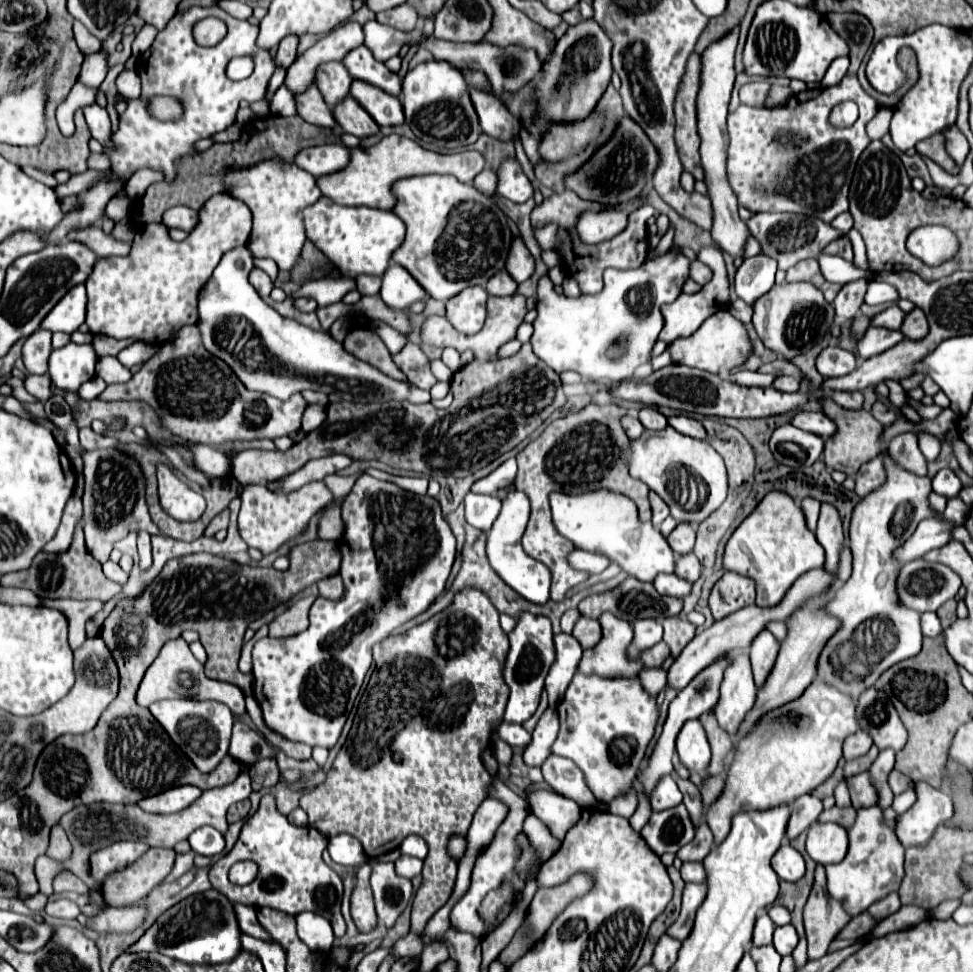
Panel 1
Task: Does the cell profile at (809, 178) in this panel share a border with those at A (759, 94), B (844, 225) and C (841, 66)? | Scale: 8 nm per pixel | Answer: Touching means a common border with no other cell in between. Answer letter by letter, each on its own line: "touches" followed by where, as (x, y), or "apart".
A: touches (752, 106)
B: touches (838, 216)
C: touches (834, 84)

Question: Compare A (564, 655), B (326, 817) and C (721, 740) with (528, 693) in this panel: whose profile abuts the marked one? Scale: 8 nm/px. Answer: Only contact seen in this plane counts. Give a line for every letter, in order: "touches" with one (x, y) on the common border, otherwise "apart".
A: touches (553, 661)
B: touches (504, 680)
C: apart

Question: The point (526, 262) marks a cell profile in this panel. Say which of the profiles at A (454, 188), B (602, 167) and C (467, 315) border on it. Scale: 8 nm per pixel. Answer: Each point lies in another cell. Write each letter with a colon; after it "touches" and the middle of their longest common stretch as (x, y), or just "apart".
A: touches (508, 254)
B: apart
C: apart

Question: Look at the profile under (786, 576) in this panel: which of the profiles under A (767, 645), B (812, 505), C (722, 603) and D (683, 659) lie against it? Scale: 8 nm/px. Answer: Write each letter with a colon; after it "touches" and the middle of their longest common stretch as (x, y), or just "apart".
A: apart
B: touches (805, 520)
C: touches (749, 578)
D: touches (788, 590)

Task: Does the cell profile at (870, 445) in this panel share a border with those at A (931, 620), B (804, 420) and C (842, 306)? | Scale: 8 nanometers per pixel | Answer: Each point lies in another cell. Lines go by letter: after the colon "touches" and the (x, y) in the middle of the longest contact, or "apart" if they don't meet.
A: apart
B: touches (835, 424)
C: apart

